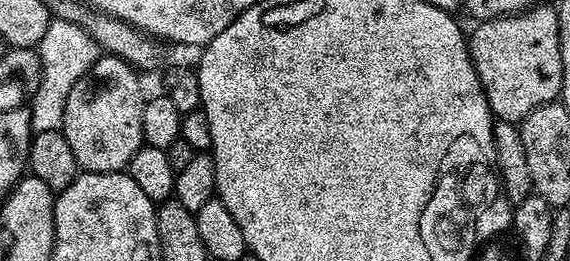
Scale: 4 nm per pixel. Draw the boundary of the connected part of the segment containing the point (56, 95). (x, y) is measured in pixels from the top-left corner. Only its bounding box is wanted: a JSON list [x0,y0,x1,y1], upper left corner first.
[30,18,102,133]

